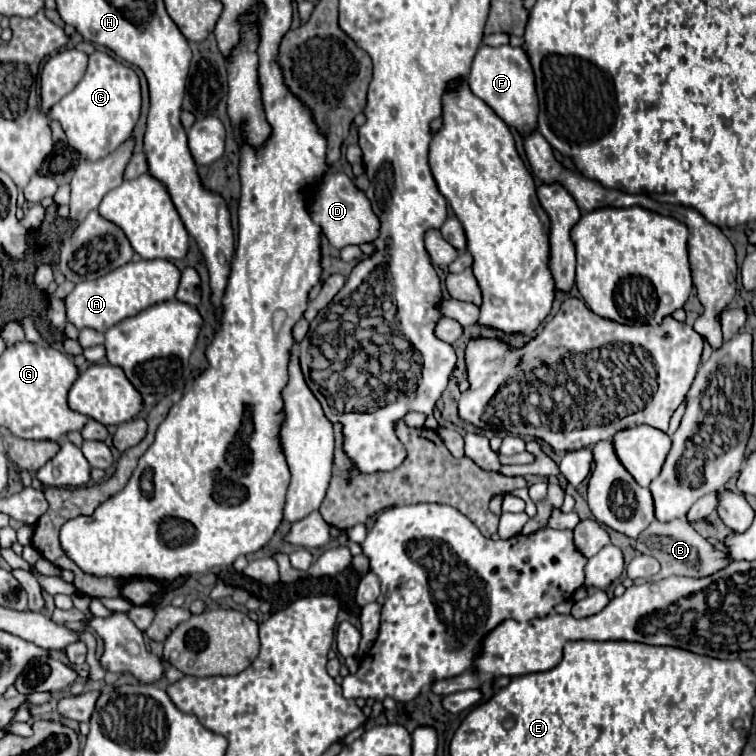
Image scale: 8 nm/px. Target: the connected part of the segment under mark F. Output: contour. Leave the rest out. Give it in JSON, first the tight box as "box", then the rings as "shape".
{"box":[468,44,538,134],"shape":[[[482,44],[470,70],[468,86],[472,94],[484,100],[506,124],[514,126],[520,134],[528,134],[536,128],[538,102],[534,90],[534,74],[528,56],[522,48],[512,48],[512,46],[492,48]]]}

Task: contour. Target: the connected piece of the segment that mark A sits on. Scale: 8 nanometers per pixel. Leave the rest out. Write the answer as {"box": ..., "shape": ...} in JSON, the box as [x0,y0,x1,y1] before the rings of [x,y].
{"box":[66,260,180,332],"shape":[[[170,260],[128,262],[98,280],[76,284],[74,290],[66,296],[66,318],[78,330],[94,328],[98,332],[106,332],[114,324],[142,312],[152,304],[172,300],[178,288],[178,280],[180,270]]]}

